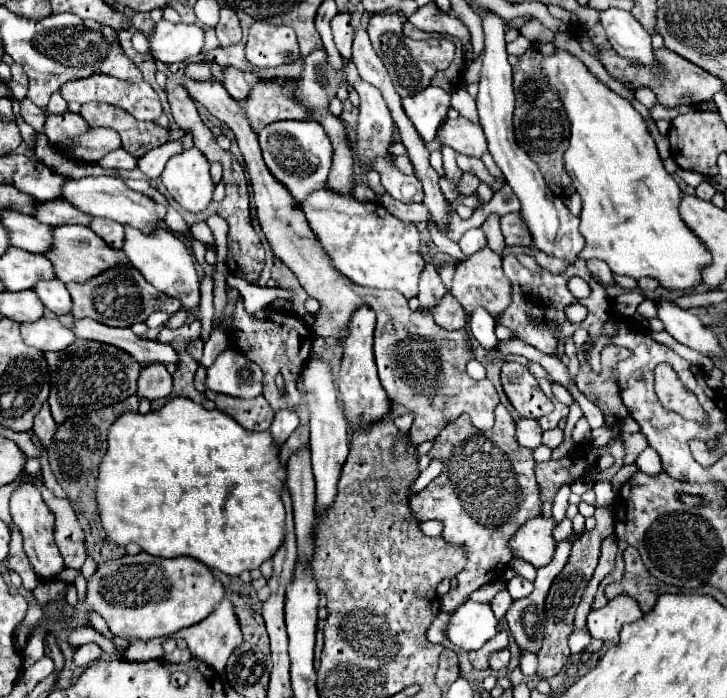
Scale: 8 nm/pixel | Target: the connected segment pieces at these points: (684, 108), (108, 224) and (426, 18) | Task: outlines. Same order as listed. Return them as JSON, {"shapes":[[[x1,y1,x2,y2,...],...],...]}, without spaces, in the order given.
{"shapes":[[[655,105,655,109,651,109,649,113,651,113,651,117,657,121,657,119,675,119,679,113,687,113,687,111,691,111,693,107,691,105,681,105,681,107,675,107,675,109,665,109,663,105]],[[93,217,89,227,99,233,99,237,113,249,121,249,123,245,123,225,117,221,107,221,101,217]],[[429,3,425,7,419,7,409,17,409,21,417,29,423,29,423,31,435,31,435,33,443,33,443,35,445,33,452,35,458,38,463,45,469,43,471,40,467,27,459,19,451,17,451,15,445,15,435,3]]]}

